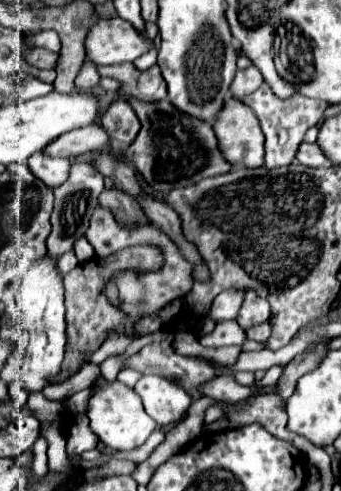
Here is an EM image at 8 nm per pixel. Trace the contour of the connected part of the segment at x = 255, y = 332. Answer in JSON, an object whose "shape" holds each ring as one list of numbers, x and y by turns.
{"shape":[[263,323,261,325,251,327,246,332,247,338,254,340,256,342,265,342,269,339,271,335,271,326,269,323]]}

